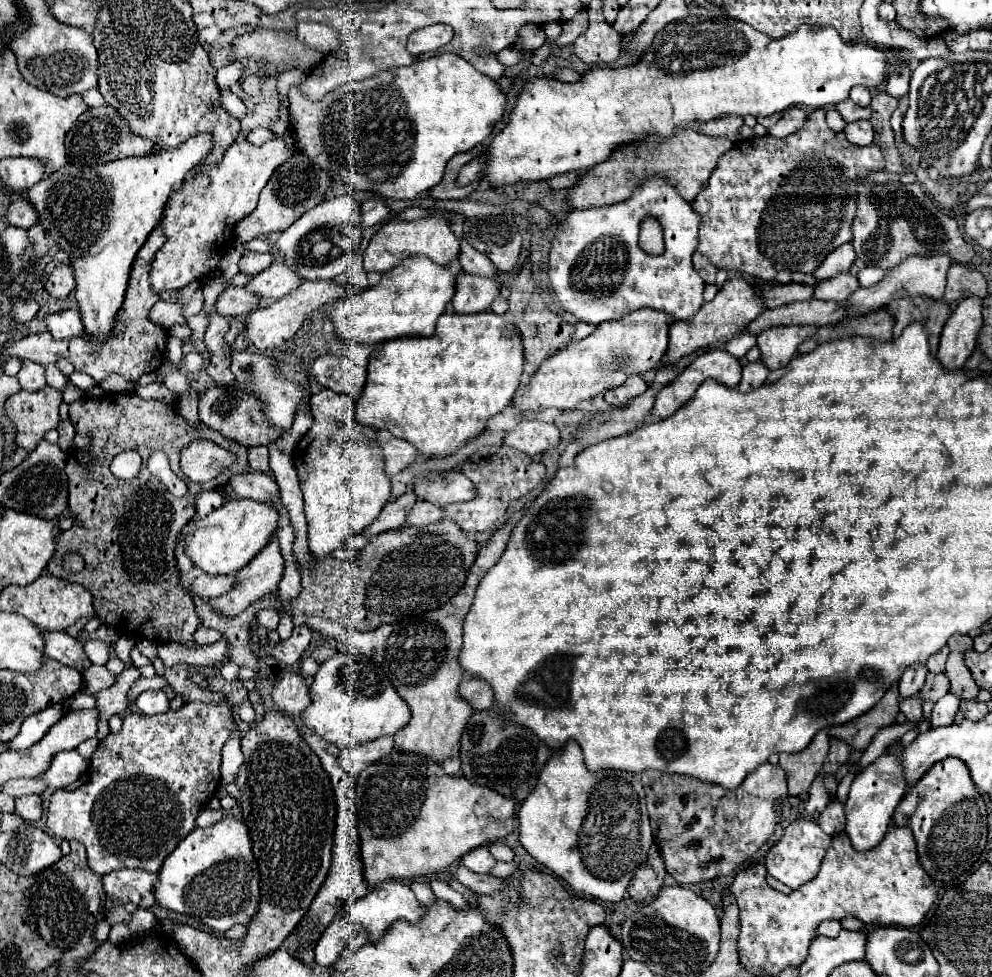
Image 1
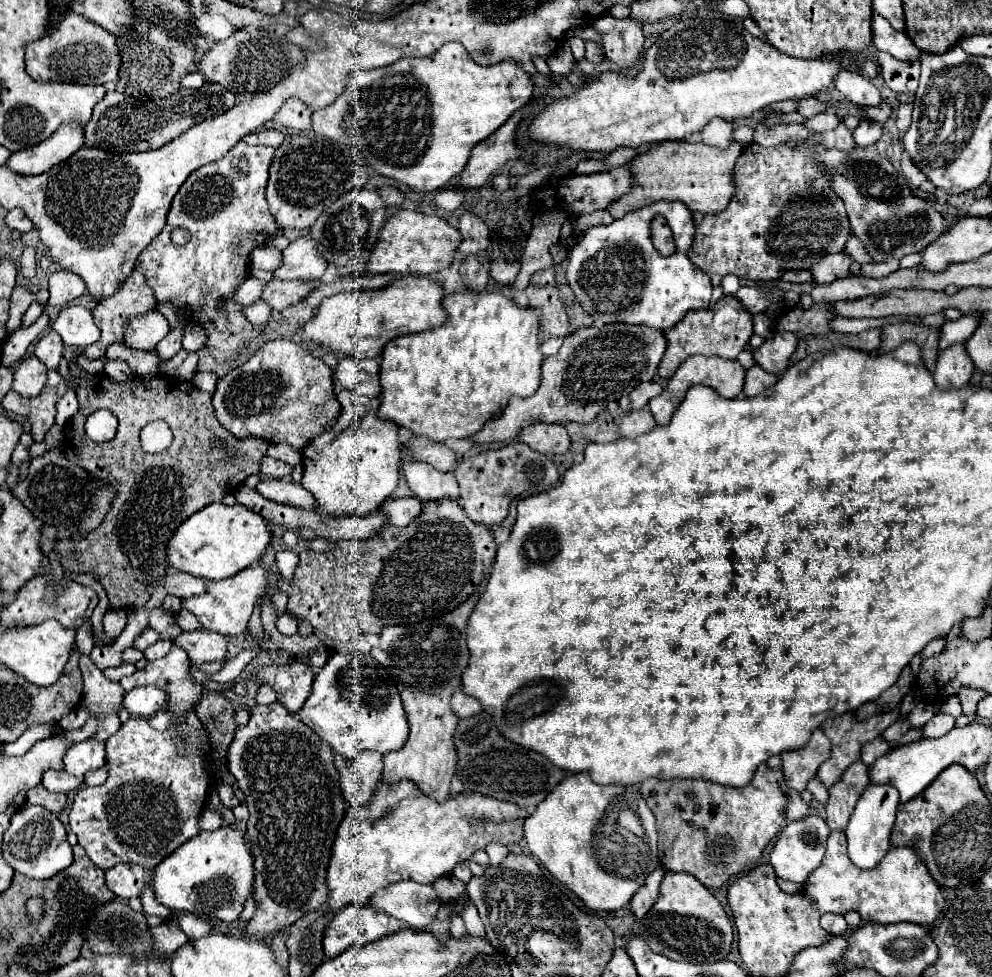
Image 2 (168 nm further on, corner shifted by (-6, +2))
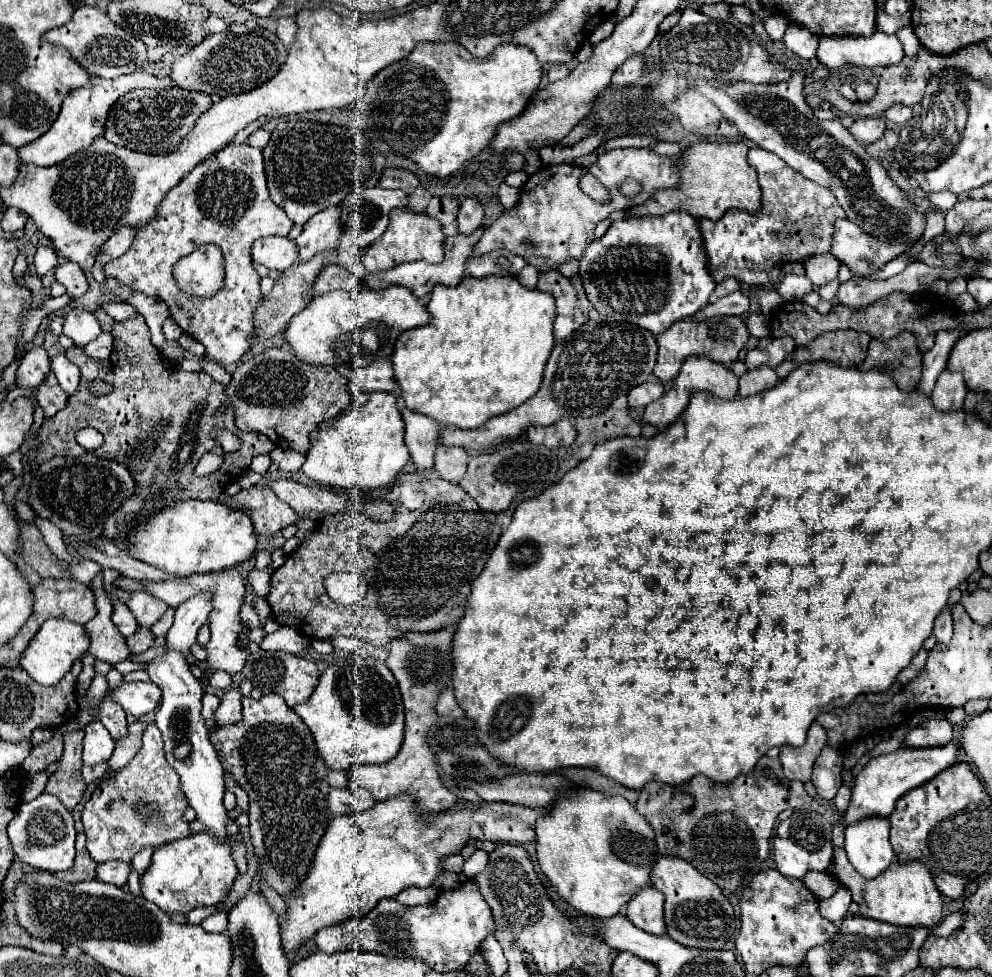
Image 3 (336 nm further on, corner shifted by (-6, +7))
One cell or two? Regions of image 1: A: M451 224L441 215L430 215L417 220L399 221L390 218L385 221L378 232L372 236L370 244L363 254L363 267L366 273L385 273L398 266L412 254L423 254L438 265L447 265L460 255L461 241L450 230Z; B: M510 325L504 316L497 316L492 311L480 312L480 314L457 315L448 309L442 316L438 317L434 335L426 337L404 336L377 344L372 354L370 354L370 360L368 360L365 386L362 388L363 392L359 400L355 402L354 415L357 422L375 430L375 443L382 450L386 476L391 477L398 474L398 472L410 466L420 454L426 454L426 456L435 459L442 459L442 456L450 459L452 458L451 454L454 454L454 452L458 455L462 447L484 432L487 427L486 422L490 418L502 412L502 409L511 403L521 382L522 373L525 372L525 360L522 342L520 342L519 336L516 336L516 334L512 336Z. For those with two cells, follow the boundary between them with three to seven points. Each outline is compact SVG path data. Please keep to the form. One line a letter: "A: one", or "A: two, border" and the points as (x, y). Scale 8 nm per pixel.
A: one
B: two, border (375, 431), (382, 428), (386, 429), (396, 437), (401, 437), (407, 441), (420, 453)

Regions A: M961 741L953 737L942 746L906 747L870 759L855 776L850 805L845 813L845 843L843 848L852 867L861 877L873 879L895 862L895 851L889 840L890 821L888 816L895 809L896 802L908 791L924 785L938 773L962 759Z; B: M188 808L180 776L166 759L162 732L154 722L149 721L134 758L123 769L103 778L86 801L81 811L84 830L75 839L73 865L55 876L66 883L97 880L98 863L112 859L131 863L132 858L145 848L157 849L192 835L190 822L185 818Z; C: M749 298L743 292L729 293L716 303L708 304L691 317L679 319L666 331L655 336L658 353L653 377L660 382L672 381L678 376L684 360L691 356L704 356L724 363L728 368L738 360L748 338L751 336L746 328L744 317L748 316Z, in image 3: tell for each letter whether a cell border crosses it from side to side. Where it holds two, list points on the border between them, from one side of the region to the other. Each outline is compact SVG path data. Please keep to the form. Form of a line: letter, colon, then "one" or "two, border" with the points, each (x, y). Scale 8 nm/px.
A: two, border (887, 816), (875, 814), (859, 818), (847, 824)
B: two, border (83, 832), (86, 837), (85, 849), (98, 862)
C: two, border (693, 318), (699, 320), (720, 314), (737, 315), (743, 318)

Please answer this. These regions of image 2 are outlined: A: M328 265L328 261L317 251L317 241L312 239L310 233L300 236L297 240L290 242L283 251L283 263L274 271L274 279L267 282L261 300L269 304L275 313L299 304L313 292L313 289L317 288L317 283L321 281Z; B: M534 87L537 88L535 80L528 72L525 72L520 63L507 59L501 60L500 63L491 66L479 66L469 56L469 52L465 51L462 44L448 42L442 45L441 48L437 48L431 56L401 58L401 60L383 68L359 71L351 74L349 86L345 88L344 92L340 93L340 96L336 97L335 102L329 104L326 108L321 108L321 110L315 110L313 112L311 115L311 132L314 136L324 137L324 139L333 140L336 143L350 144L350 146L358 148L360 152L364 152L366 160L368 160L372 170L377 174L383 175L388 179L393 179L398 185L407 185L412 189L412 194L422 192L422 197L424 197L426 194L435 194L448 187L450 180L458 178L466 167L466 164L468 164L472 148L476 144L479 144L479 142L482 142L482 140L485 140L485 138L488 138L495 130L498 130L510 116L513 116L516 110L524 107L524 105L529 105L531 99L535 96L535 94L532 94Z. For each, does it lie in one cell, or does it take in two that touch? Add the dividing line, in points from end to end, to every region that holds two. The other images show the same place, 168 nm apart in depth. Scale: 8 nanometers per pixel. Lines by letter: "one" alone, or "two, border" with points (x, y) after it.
A: two, border (274, 278), (313, 280), (316, 283)
B: one

